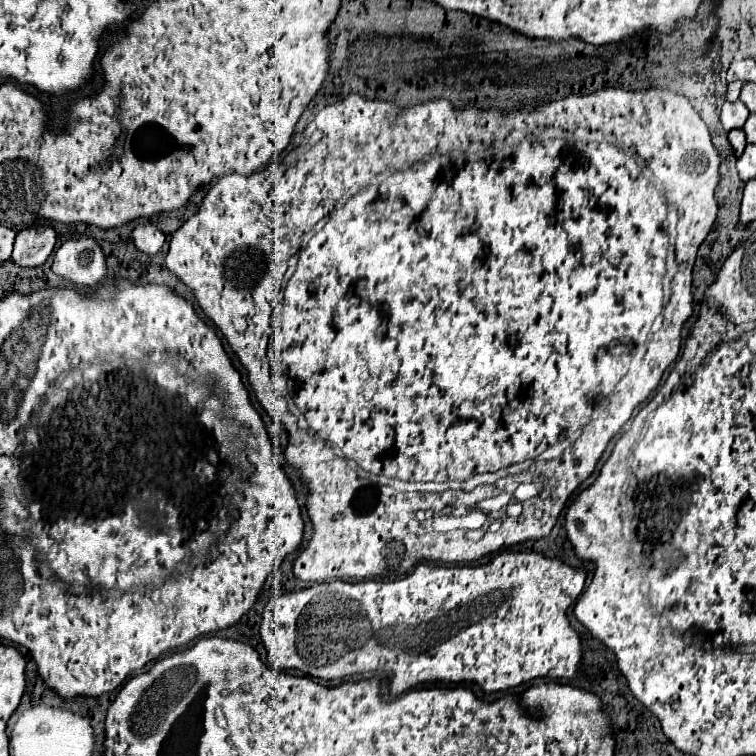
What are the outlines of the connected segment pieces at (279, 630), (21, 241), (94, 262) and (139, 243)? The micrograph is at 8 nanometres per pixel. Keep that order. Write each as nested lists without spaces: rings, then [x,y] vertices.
[[[503,551],[479,565],[433,567],[419,563],[411,575],[397,581],[331,581],[273,597],[263,609],[259,633],[273,669],[299,669],[323,681],[383,671],[389,677],[391,697],[419,683],[435,681],[475,683],[483,693],[499,693],[537,677],[577,677],[583,649],[579,633],[567,621],[567,609],[583,591],[585,579],[585,569],[563,565],[541,553]]]
[[[35,223],[17,233],[11,261],[21,267],[39,267],[51,255],[53,247],[55,247],[53,227]]]
[[[83,237],[57,249],[51,271],[77,287],[95,287],[107,275],[107,265],[97,241]]]
[[[143,221],[135,227],[133,241],[135,241],[135,247],[139,251],[143,251],[147,255],[155,255],[165,243],[165,235],[157,225],[153,225],[149,221]]]

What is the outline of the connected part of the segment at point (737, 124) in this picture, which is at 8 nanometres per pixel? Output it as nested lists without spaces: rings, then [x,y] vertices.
[[[725,101],[721,107],[721,125],[723,129],[731,131],[731,129],[741,129],[745,125],[749,117],[749,109],[745,105],[741,105],[741,101]]]

